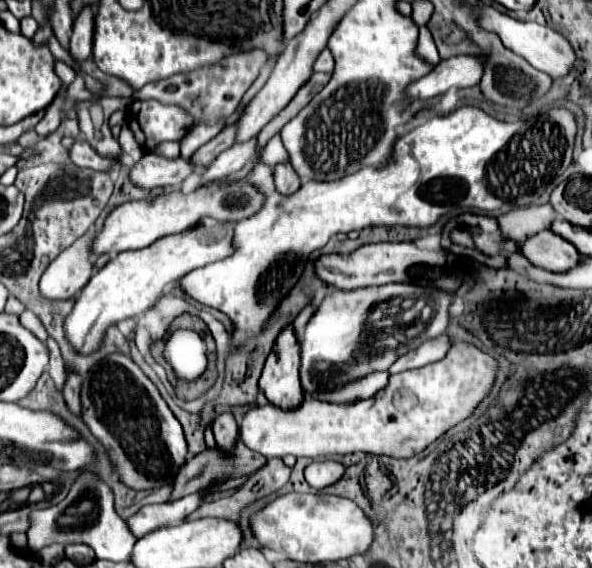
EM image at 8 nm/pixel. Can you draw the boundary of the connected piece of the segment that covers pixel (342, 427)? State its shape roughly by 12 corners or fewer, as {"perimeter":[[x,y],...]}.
{"perimeter":[[457,341],[357,403],[271,403],[241,441],[271,457],[409,459],[473,415],[499,365]]}

